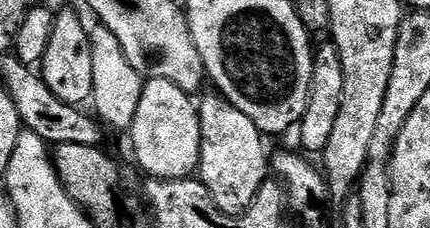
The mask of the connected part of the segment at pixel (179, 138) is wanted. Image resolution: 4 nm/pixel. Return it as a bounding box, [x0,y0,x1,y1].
[130,78,202,180]

